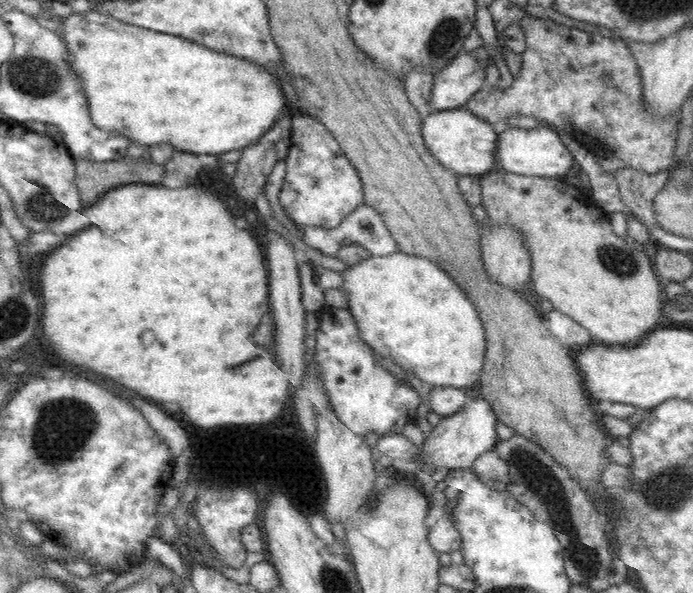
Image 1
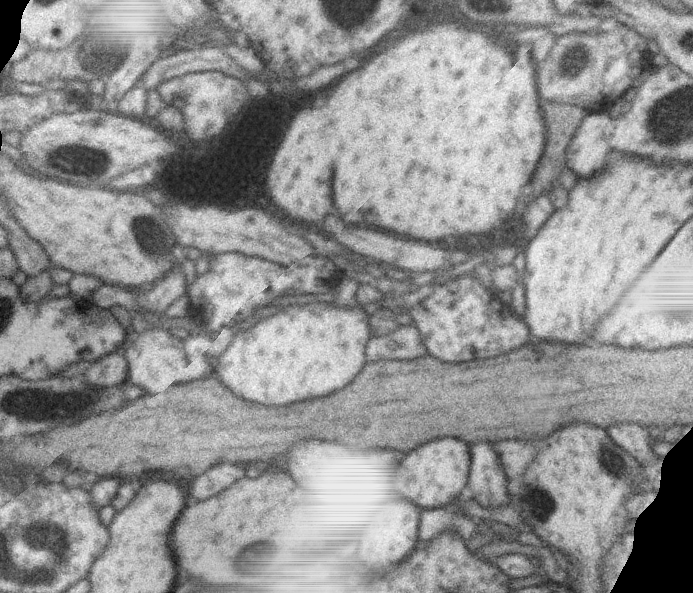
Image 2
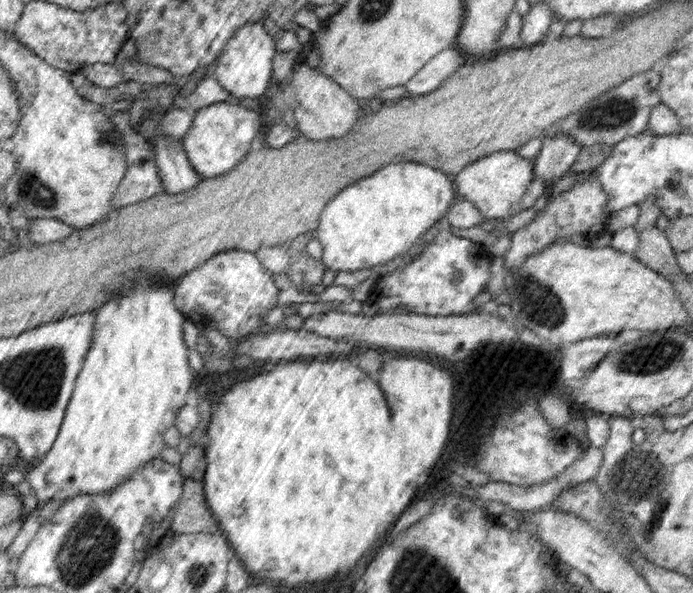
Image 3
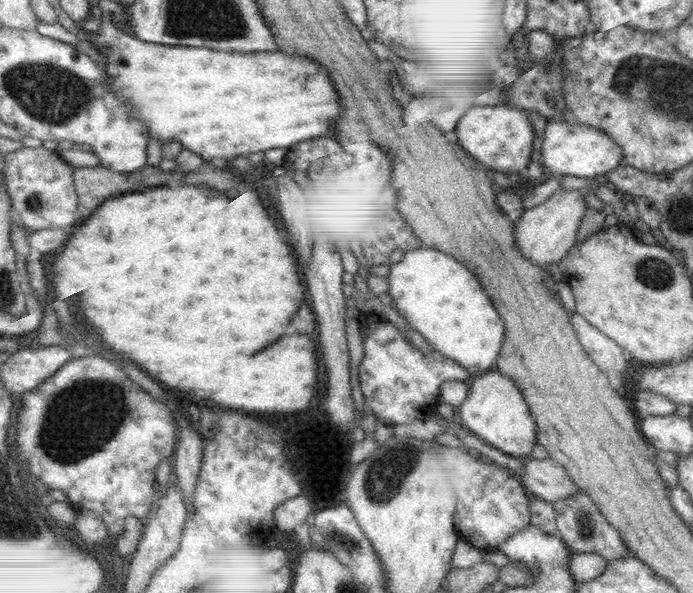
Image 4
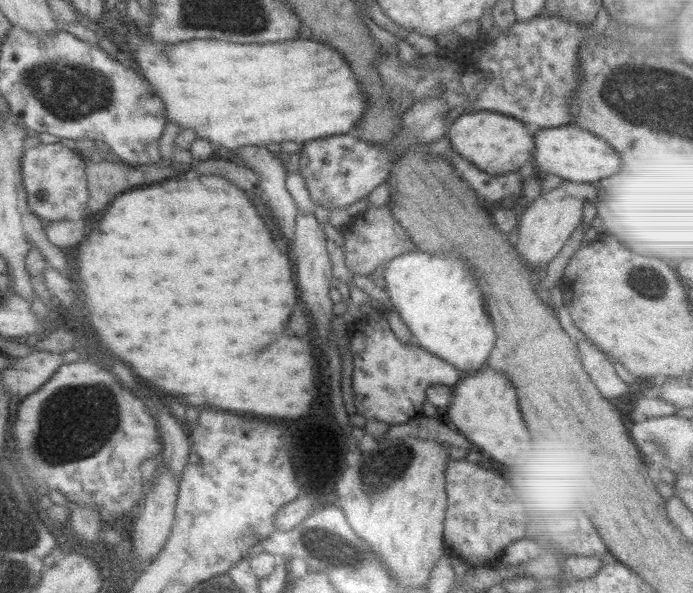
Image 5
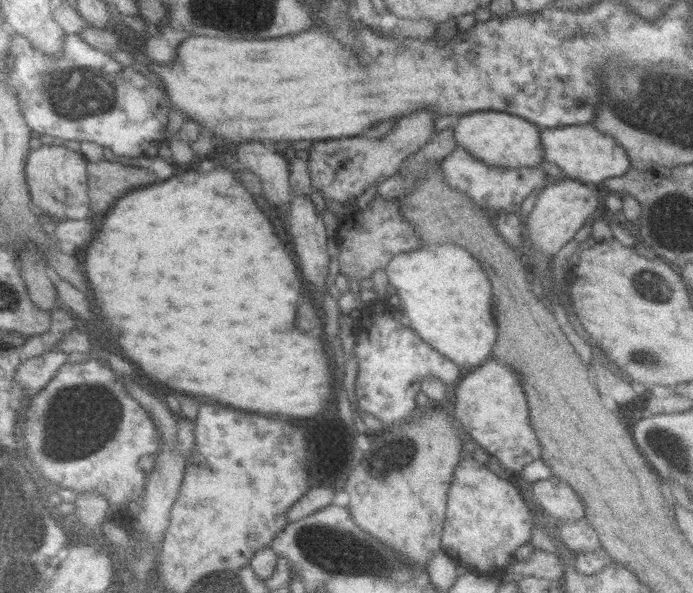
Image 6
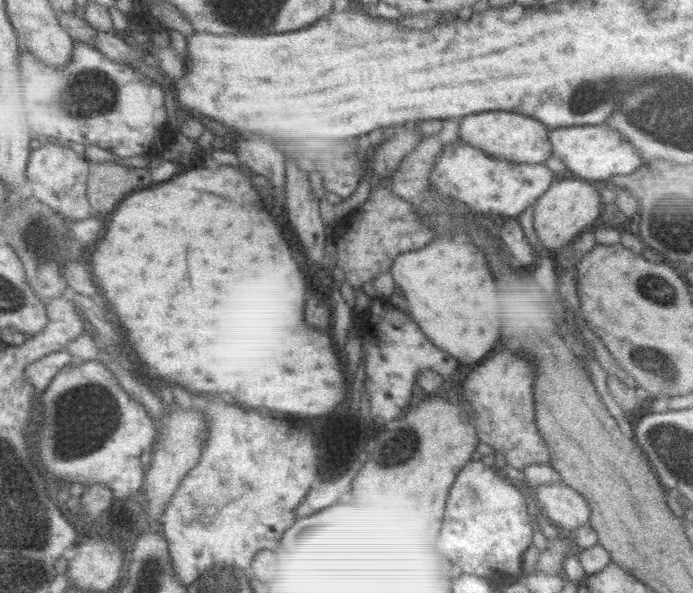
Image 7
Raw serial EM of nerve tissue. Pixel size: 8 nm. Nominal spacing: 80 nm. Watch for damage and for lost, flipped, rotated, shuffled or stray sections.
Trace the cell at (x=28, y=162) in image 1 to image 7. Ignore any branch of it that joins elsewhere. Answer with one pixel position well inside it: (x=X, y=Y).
(x=59, y=177)

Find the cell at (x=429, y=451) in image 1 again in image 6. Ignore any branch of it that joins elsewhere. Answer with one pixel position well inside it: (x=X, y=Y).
(x=489, y=403)

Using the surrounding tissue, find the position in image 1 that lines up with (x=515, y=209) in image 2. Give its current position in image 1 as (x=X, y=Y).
(x=195, y=183)

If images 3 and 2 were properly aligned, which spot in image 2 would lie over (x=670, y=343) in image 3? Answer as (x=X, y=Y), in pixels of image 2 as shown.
(x=41, y=169)

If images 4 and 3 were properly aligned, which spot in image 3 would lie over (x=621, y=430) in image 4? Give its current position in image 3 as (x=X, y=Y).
(x=529, y=61)

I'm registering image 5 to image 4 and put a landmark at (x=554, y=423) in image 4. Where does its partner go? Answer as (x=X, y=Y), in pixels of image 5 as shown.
(x=543, y=429)

